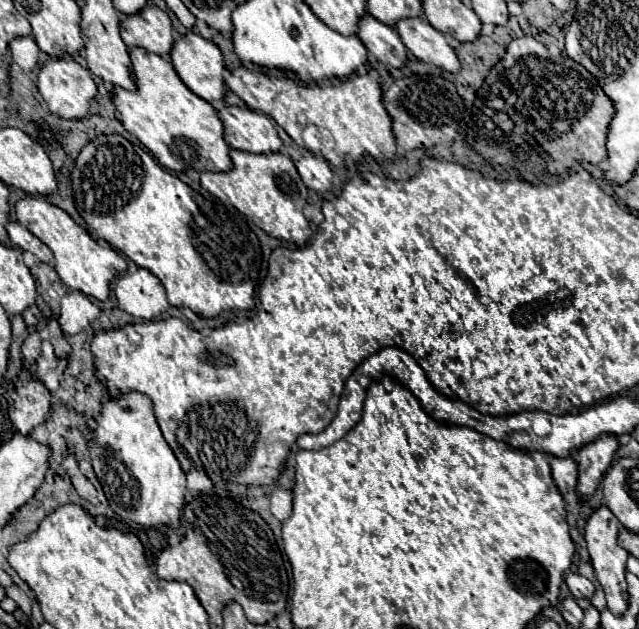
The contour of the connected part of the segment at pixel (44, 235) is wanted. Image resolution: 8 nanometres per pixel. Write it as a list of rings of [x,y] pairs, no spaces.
[[[28,195],[16,203],[16,217],[30,233],[34,233],[42,243],[46,243],[56,259],[58,277],[76,291],[104,301],[110,293],[110,281],[116,273],[126,271],[126,259],[112,247],[96,243],[86,229],[82,229],[64,209],[46,201],[38,195]]]

